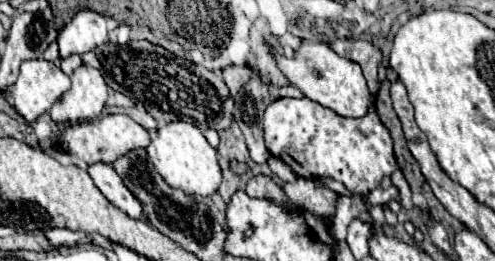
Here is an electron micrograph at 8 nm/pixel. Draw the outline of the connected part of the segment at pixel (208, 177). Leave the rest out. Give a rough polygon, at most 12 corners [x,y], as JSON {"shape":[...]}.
{"shape":[[187,122],[157,130],[147,154],[189,196],[221,186],[217,150]]}

